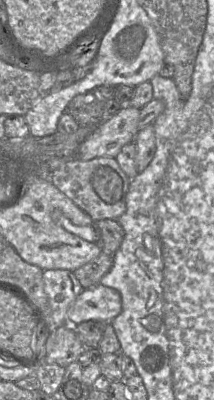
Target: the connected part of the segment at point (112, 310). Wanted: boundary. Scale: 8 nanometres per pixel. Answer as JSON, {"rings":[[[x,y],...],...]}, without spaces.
{"rings":[[[100,283],[79,294],[68,311],[68,323],[76,326],[89,320],[111,322],[121,310],[120,293]]]}

